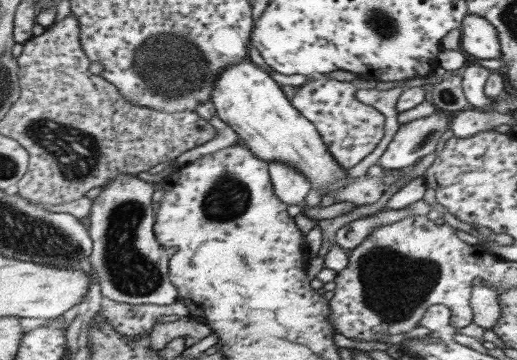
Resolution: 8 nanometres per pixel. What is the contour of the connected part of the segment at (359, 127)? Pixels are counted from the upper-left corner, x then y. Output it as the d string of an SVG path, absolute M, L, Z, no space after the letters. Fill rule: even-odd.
M319 76L308 79L291 100L291 103L317 126L330 152L346 170L354 168L366 156L370 156L384 138L386 130L386 116L374 106L360 102L356 98L356 90L358 88L351 81L340 82Z

